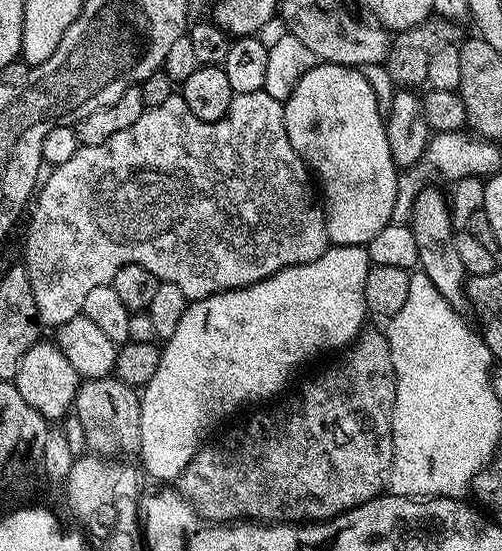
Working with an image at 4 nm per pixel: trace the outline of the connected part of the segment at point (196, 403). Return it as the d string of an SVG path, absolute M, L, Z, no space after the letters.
M330 247L325 250L325 254L311 263L302 265L292 265L286 269L281 269L275 275L267 279L257 281L254 285L248 285L242 289L224 289L221 293L216 293L210 297L204 297L198 301L189 301L183 311L183 319L179 319L179 327L175 327L175 335L171 335L164 342L159 359L159 368L155 370L155 375L140 390L141 394L141 448L139 458L141 465L157 480L157 483L173 483L181 476L181 473L191 463L193 456L198 449L206 444L209 432L220 423L224 417L229 417L240 405L245 405L248 401L261 401L264 397L276 398L281 388L293 377L293 372L300 365L305 365L317 352L325 353L328 349L344 350L352 345L354 339L361 334L363 326L366 324L367 310L365 307L365 284L367 283L367 271L370 267L369 251L365 247Z

